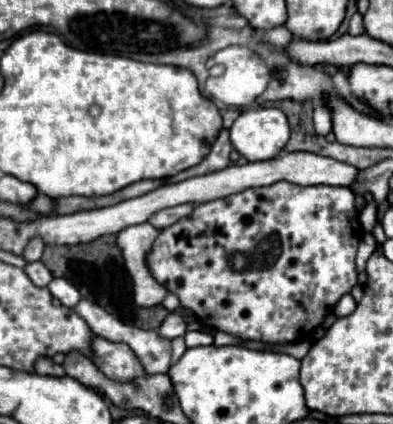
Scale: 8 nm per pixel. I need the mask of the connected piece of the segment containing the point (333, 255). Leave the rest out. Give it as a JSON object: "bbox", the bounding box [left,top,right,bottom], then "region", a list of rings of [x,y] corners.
{"bbox":[148,182,360,342],"region":[[[276,182],[272,186],[248,188],[234,196],[198,204],[188,218],[172,224],[160,232],[160,236],[154,242],[152,252],[148,254],[148,268],[150,268],[152,276],[162,286],[166,286],[170,292],[178,294],[180,304],[184,308],[192,310],[198,318],[202,318],[206,322],[206,326],[246,338],[246,340],[256,340],[256,342],[296,342],[300,336],[314,330],[324,320],[324,316],[336,306],[336,302],[356,286],[358,272],[356,272],[354,258],[356,258],[356,248],[358,248],[358,236],[360,236],[360,226],[356,222],[354,194],[350,188],[338,188],[338,186],[326,186],[326,184],[298,186],[298,184],[290,184],[290,182]]]}

